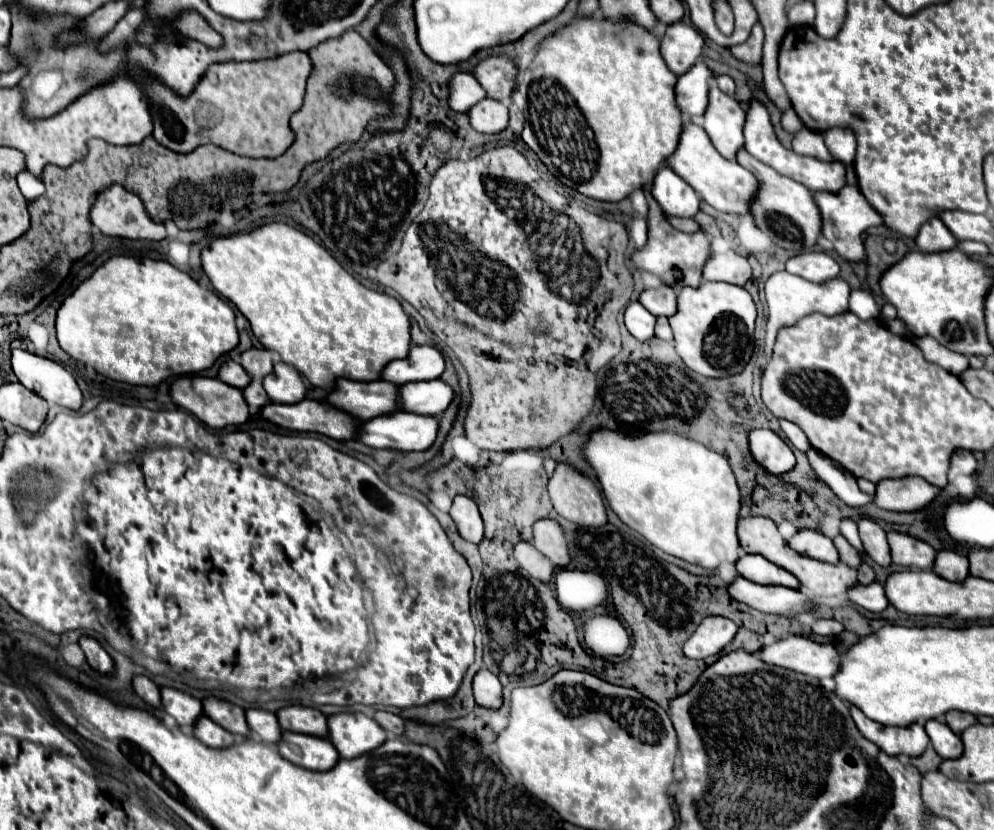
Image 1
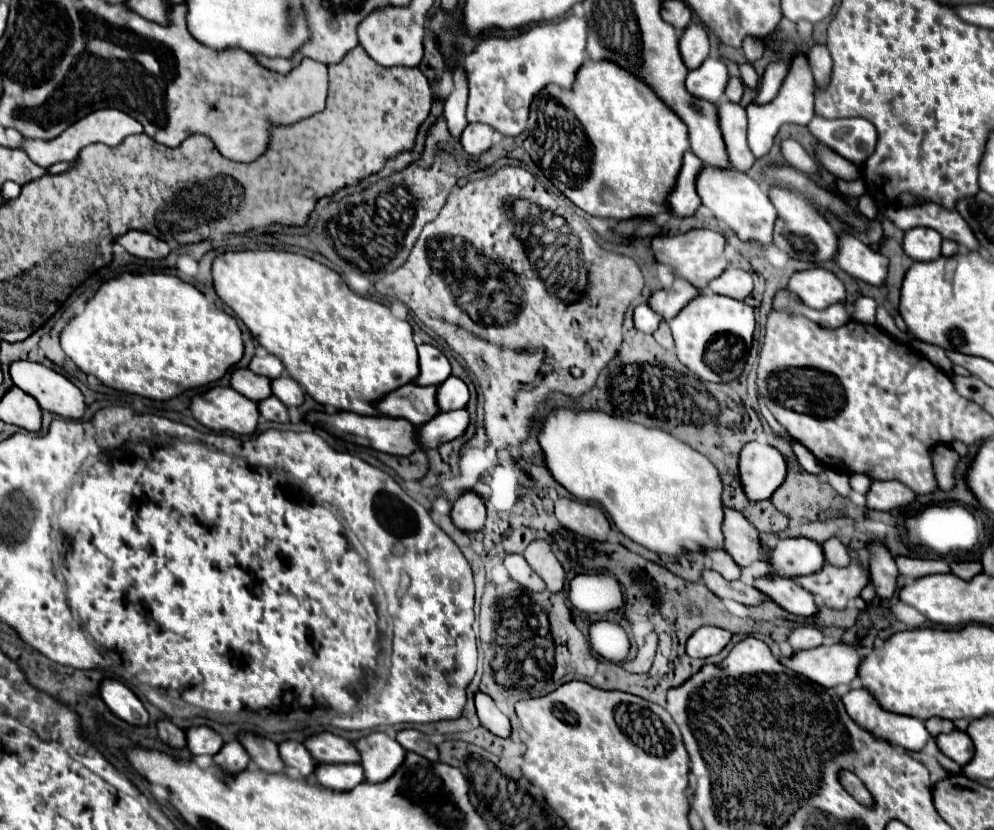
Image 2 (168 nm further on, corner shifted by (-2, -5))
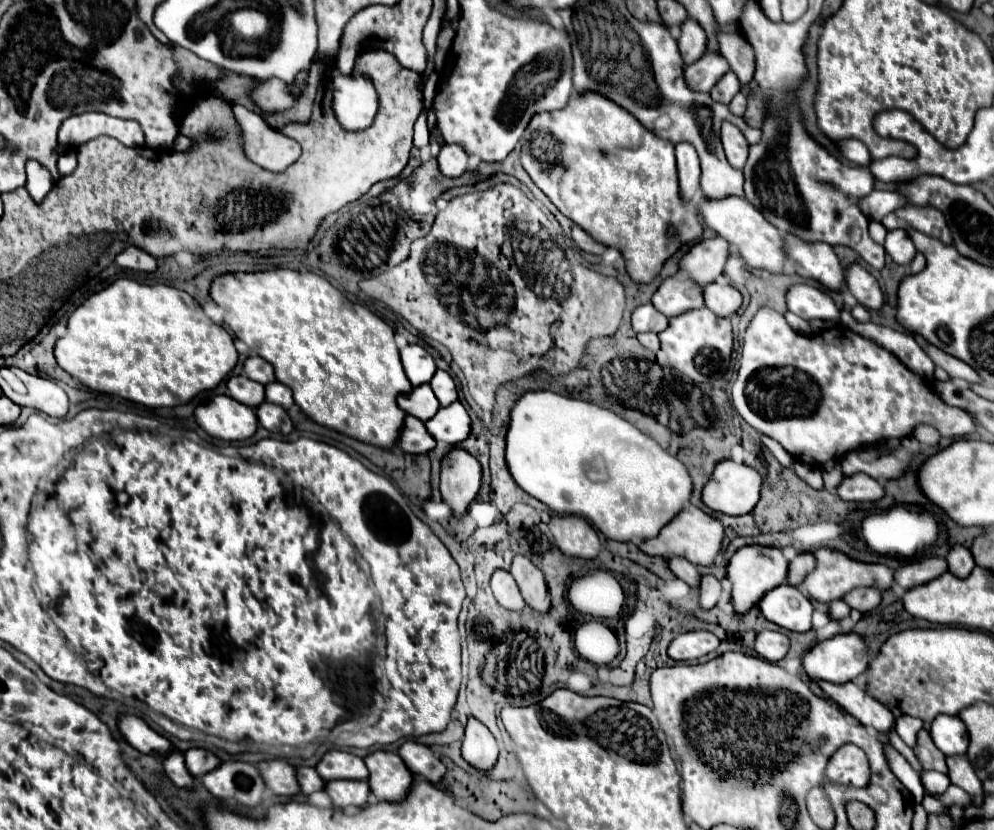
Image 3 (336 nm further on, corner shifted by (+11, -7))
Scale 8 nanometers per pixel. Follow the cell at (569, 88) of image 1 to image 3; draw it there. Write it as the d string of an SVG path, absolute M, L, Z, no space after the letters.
M585 91L585 93L575 93L575 97L567 103L567 107L559 109L559 111L541 111L541 113L535 113L529 121L529 127L527 127L527 133L529 133L529 147L531 149L525 149L523 151L523 169L529 173L529 177L533 179L533 183L549 197L549 201L565 215L569 217L573 223L581 225L583 229L587 229L587 233L597 239L599 243L605 243L609 247L617 247L621 249L623 257L625 257L625 263L627 263L627 271L631 275L633 281L637 283L649 283L653 281L653 277L659 273L663 261L667 257L671 257L681 245L689 243L689 241L697 241L701 239L701 231L703 227L701 225L695 225L695 217L683 209L683 203L681 203L681 197L679 197L679 183L677 183L677 167L675 167L675 155L673 155L673 143L653 135L649 129L645 129L627 109L619 107L617 103L613 103L611 99L605 99L603 95L595 93L595 91Z

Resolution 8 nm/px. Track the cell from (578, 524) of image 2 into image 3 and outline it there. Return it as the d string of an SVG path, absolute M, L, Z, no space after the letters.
M553 515L549 521L549 529L563 553L583 559L593 559L599 555L599 535L583 517Z

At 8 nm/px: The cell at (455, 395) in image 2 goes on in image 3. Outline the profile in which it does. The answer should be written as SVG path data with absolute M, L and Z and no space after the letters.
M441 369L433 375L433 379L431 379L431 389L433 389L435 397L439 399L441 407L447 407L447 405L451 405L451 403L457 401L455 381L453 381L453 377L451 377L449 373L445 373L445 371L441 371Z

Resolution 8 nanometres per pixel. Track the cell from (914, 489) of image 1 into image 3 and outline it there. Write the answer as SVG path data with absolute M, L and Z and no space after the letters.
M857 473L843 479L841 487L837 487L837 495L843 501L879 501L885 495L885 489L877 479Z

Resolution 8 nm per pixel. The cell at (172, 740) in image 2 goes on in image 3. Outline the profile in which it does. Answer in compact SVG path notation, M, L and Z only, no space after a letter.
M173 749L165 759L163 759L163 769L167 773L167 777L177 785L177 787L191 787L193 785L193 777L185 767L183 761L183 753Z

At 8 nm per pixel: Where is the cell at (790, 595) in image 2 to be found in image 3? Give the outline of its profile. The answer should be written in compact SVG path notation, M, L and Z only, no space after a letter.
M779 585L767 591L759 601L759 609L771 623L777 623L789 631L803 633L811 629L813 605L793 585Z

